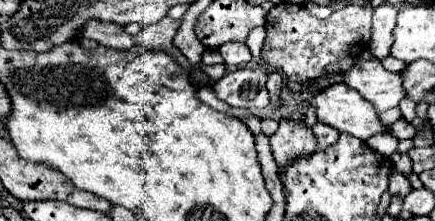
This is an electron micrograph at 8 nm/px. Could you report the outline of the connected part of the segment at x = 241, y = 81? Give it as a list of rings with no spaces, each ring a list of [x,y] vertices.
[[[241,68],[213,84],[215,96],[237,108],[265,108],[269,94],[265,88],[267,72],[263,68]]]

